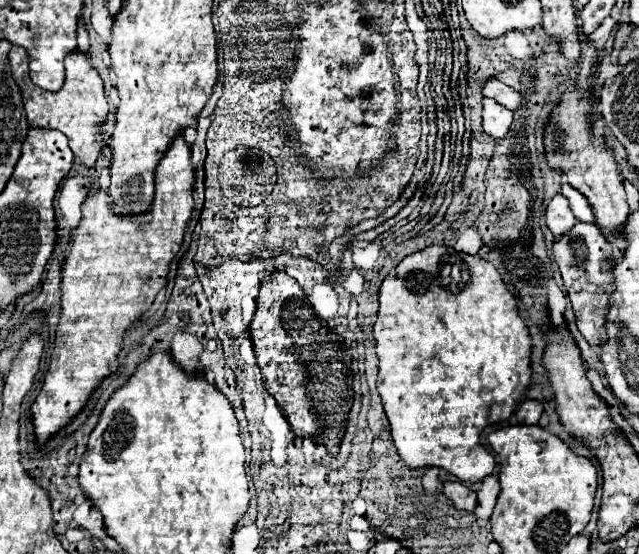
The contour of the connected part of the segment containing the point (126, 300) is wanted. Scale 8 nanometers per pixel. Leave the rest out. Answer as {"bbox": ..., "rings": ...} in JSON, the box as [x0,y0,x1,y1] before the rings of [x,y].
{"bbox":[31,136,193,446],"rings":[[[183,136],[175,138],[163,160],[155,170],[155,200],[147,214],[139,216],[117,216],[113,212],[109,192],[95,188],[83,202],[83,218],[75,230],[75,240],[71,244],[71,256],[61,272],[61,316],[55,332],[55,348],[51,354],[51,364],[45,374],[43,388],[31,406],[31,420],[35,428],[35,438],[39,446],[51,440],[59,430],[63,430],[87,404],[93,390],[111,374],[117,372],[117,356],[123,348],[125,332],[141,320],[141,316],[151,308],[155,296],[167,282],[169,266],[177,256],[185,226],[193,210],[193,166],[191,150]]]}

